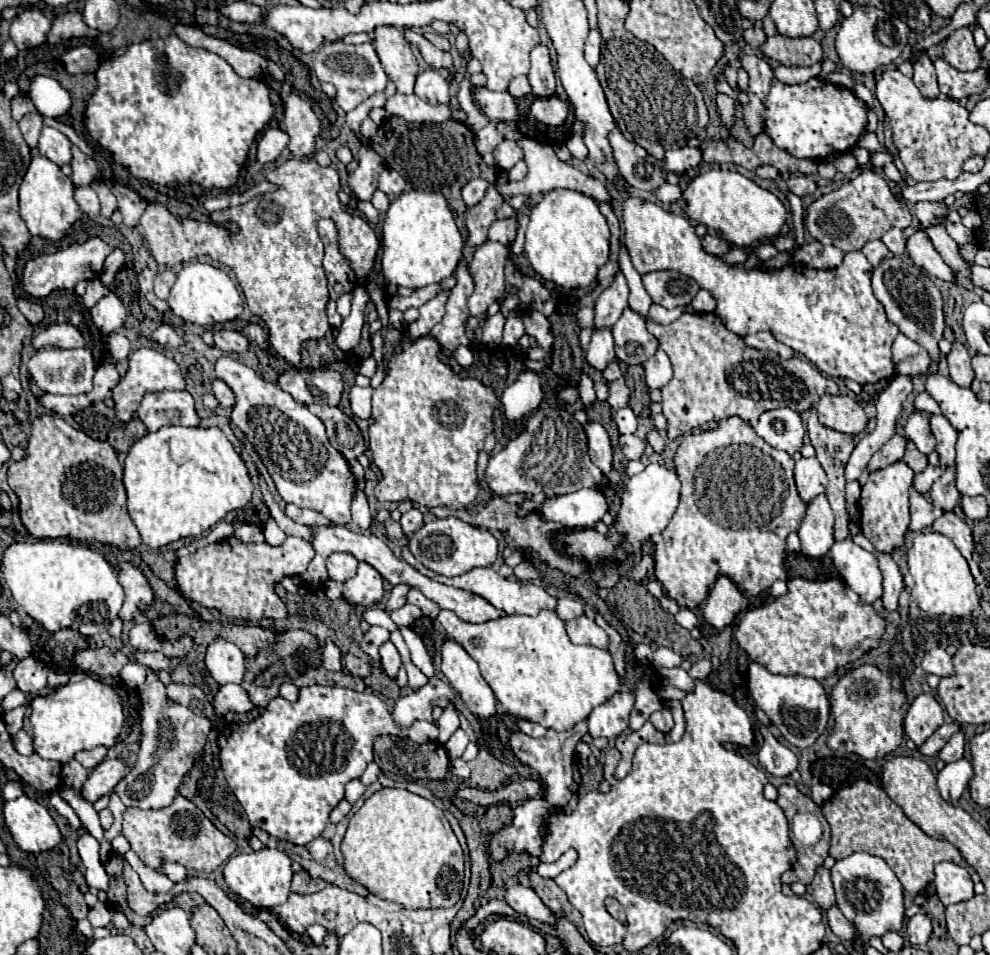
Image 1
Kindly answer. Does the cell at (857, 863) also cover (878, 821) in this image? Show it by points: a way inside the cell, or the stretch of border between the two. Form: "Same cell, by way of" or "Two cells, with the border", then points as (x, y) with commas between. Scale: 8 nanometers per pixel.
Two cells, with the border (837, 861), (859, 851), (880, 856), (894, 870), (905, 892)

